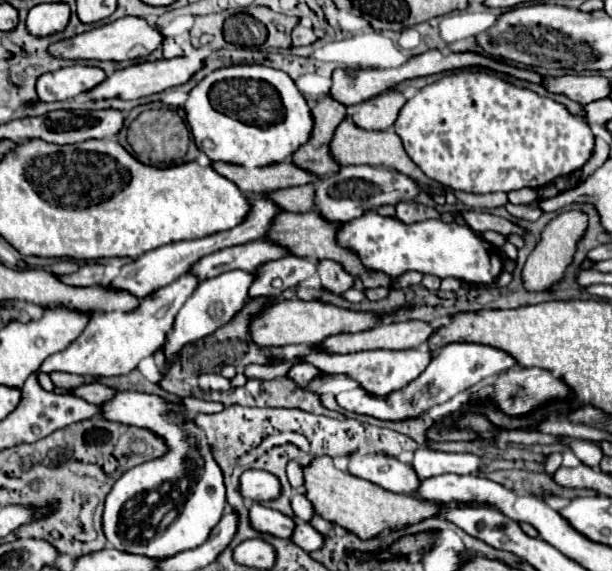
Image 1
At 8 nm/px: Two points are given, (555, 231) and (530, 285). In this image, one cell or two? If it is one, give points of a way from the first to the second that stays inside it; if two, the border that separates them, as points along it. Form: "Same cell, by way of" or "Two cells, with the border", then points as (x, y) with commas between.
Same cell, by way of (540, 258)

